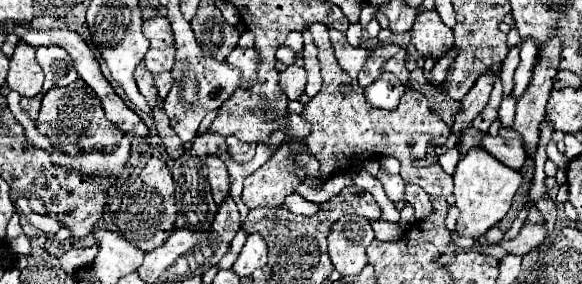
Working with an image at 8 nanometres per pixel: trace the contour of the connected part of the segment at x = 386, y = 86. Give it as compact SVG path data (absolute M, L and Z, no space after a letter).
M382 72L378 76L378 80L374 80L364 92L366 92L366 100L372 106L392 110L392 108L398 106L402 94L406 92L406 86L394 74Z

